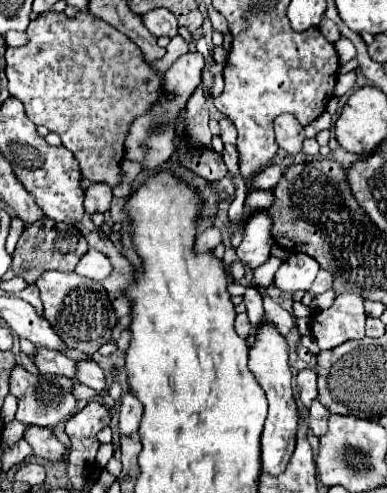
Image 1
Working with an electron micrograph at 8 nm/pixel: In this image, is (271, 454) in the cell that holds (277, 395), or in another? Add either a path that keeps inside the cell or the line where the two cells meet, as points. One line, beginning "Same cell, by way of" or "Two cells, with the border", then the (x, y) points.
Same cell, by way of (279, 425)

